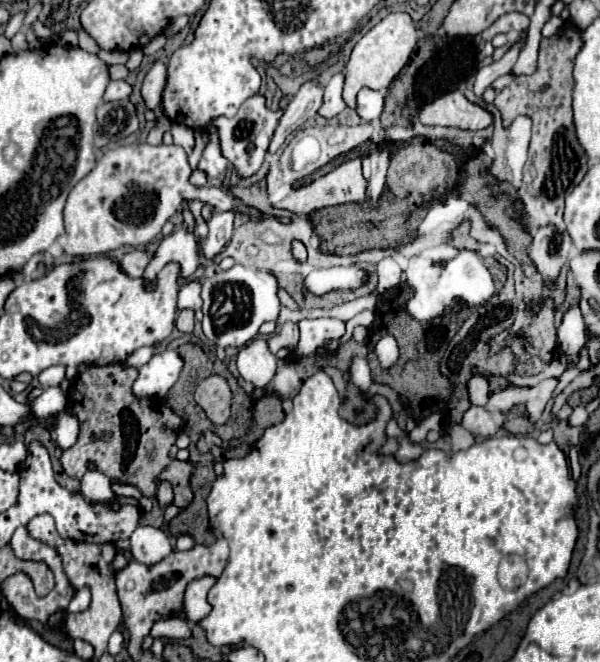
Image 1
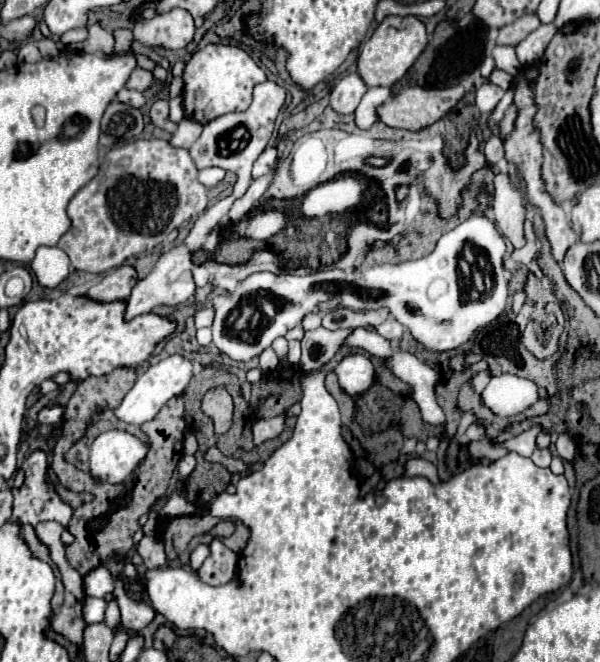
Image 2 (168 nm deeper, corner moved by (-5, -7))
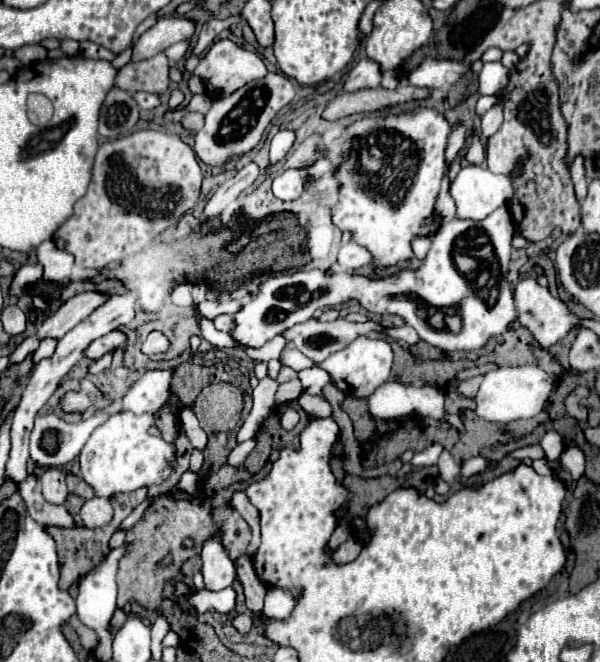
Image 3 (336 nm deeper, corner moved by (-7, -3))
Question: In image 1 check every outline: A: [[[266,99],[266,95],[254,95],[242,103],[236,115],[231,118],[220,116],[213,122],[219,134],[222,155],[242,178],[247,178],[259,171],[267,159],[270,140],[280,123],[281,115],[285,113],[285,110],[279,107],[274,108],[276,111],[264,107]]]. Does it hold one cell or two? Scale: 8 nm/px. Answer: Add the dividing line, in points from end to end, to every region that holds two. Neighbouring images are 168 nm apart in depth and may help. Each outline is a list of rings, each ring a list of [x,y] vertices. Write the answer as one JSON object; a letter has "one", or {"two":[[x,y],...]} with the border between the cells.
{"A":"one"}

